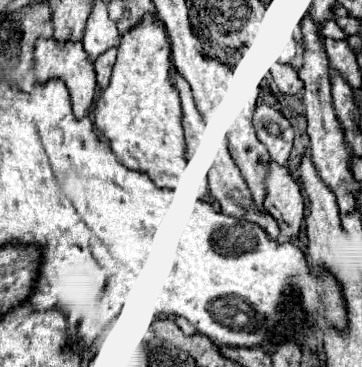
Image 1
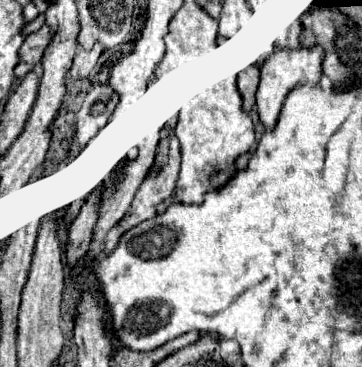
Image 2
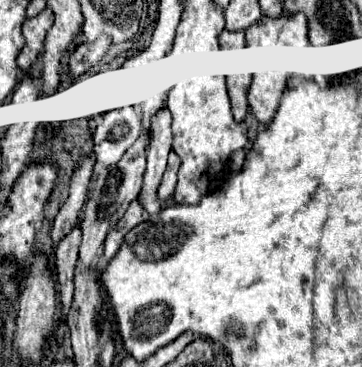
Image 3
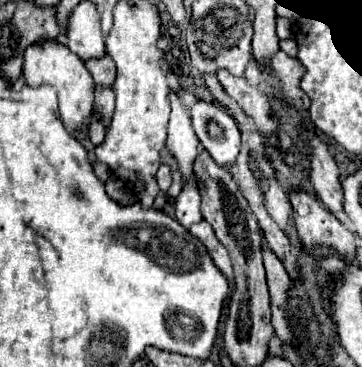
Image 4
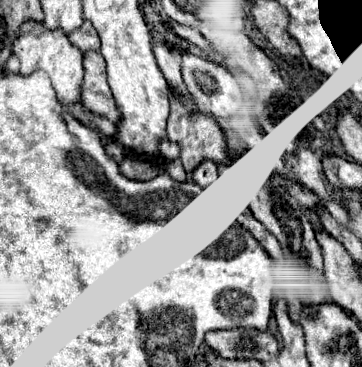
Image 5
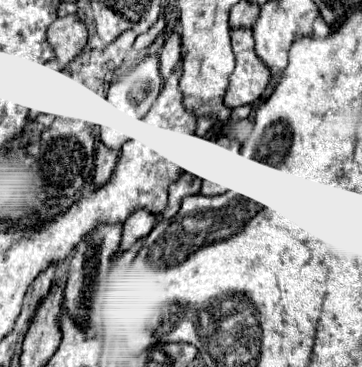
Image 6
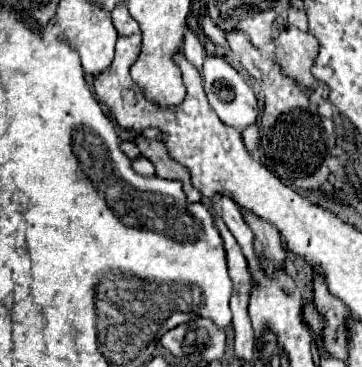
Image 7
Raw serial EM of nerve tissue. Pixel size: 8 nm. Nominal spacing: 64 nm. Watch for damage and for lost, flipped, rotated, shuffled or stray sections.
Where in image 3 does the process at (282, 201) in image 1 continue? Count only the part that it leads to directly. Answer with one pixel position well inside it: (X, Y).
(66, 255)

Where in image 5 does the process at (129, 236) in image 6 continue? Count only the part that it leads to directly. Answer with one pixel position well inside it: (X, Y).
(206, 176)

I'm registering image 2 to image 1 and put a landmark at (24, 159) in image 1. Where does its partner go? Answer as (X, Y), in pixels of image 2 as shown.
(331, 170)

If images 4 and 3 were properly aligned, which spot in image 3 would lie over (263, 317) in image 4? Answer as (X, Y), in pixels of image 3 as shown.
(78, 312)

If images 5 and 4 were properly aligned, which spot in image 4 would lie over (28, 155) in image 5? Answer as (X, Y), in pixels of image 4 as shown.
(24, 168)

